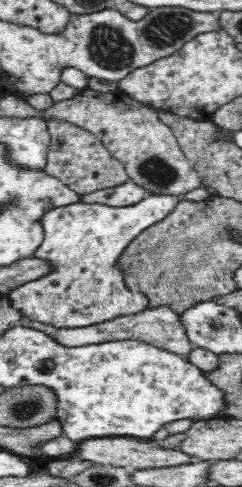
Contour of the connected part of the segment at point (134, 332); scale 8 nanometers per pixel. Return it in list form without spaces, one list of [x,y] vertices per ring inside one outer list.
[[[162,305],[156,308],[148,308],[138,314],[119,316],[114,320],[101,322],[100,324],[91,324],[90,326],[76,328],[56,328],[42,324],[38,320],[32,320],[30,317],[20,314],[18,324],[27,328],[36,329],[46,333],[52,340],[58,341],[58,344],[66,345],[67,347],[79,347],[84,344],[102,344],[113,340],[141,340],[148,344],[153,344],[164,350],[174,352],[178,355],[187,357],[187,359],[196,365],[202,372],[210,372],[216,370],[219,363],[219,355],[214,352],[207,351],[205,348],[195,347],[190,342],[186,325],[182,323],[181,314],[174,311],[170,305]]]

